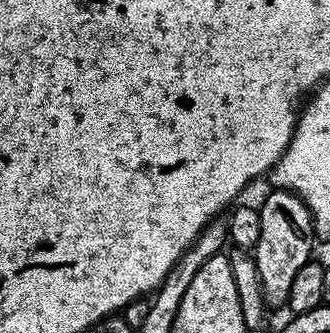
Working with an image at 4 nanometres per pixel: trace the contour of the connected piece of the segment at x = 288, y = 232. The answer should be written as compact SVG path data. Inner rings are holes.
M281 189L269 190L264 204L258 210L262 217L262 234L258 236L258 245L254 252L258 265L258 277L262 277L262 293L269 308L283 308L288 302L290 285L302 265L313 258L312 241L314 232L310 209L294 192Z

